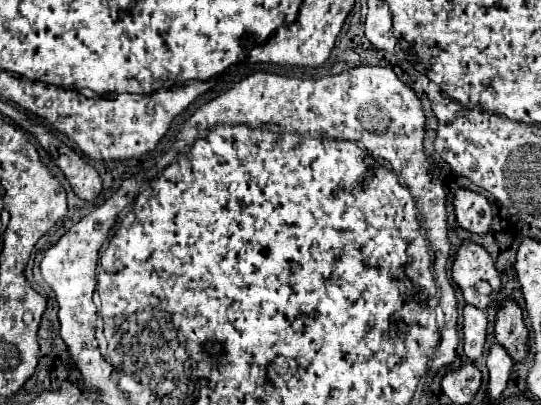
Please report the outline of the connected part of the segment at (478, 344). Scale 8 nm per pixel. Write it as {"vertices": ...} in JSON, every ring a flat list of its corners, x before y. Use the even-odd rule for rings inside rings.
{"vertices":[[466,305,464,307,464,355,472,361,476,361,478,357,482,357,484,353,484,345,486,345,486,327,488,327,488,319,486,315,472,307]]}

